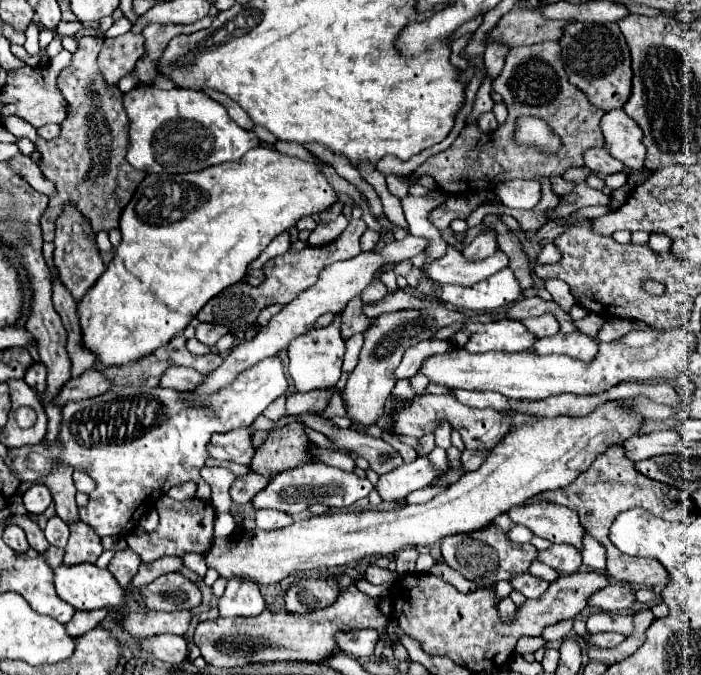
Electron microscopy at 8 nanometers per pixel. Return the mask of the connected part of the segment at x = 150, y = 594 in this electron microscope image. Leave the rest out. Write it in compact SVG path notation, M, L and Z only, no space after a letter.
M168 573L142 587L142 599L154 611L184 611L196 609L202 603L202 593L180 573Z

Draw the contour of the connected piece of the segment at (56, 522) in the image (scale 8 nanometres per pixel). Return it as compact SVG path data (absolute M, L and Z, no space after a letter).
M56 515L56 517L48 519L48 525L44 529L44 535L46 535L46 541L50 545L54 545L54 547L66 547L70 531L68 531L68 525Z

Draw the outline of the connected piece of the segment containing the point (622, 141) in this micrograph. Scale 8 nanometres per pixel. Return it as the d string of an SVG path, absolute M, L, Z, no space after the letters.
M624 109L606 111L600 121L606 149L612 157L624 163L626 169L630 169L630 183L642 185L652 173L644 171L644 153L646 147L642 145L642 129L636 125L632 117L624 113Z

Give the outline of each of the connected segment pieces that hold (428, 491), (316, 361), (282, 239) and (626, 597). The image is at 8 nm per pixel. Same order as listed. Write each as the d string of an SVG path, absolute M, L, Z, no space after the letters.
M424 487L424 489L418 489L418 491L412 491L408 497L406 497L406 501L408 503L426 503L426 501L430 501L432 497L436 497L440 491L444 491L442 487Z
M336 315L334 323L324 329L314 329L306 337L296 337L292 345L288 345L288 371L294 379L296 391L312 391L312 389L326 389L328 385L336 385L340 379L340 367L344 357L344 341L340 335L340 315Z
M282 233L282 235L278 235L262 253L260 253L260 257L256 257L252 263L250 263L250 269L262 269L262 265L268 261L268 259L272 259L272 257L276 257L276 255L282 255L282 253L286 253L288 251L288 247L290 247L290 239L288 239L288 233Z
M608 585L606 589L600 589L596 595L590 597L592 607L598 607L602 611L622 611L622 609L630 609L636 603L634 597L634 589L632 585Z

